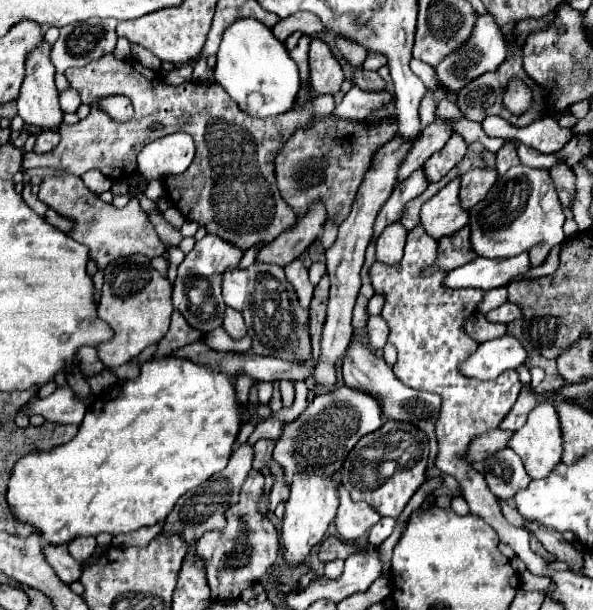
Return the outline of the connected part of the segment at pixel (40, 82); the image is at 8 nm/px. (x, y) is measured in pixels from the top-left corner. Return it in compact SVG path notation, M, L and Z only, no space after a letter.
M44 40L34 52L30 52L28 60L26 60L26 80L22 84L20 90L20 98L18 98L18 114L22 116L22 120L26 124L32 126L40 126L42 130L54 130L62 124L64 120L64 112L58 106L58 90L54 86L54 66L50 62L50 44Z

